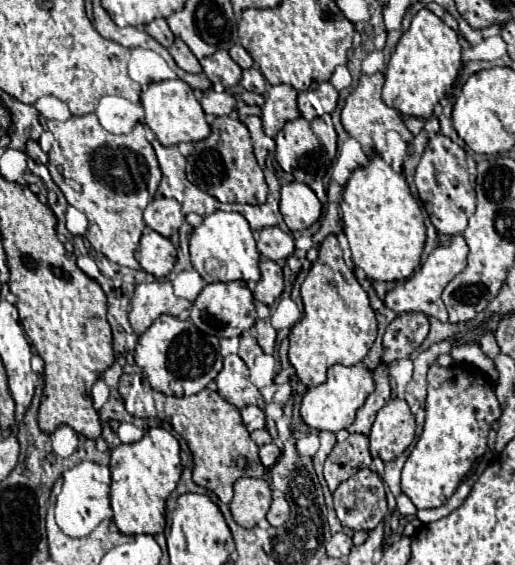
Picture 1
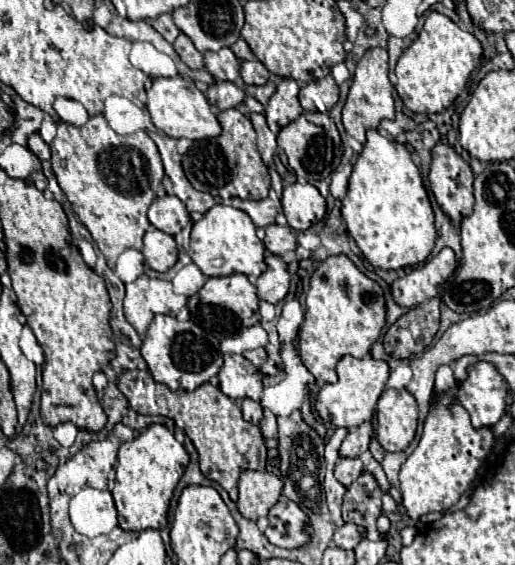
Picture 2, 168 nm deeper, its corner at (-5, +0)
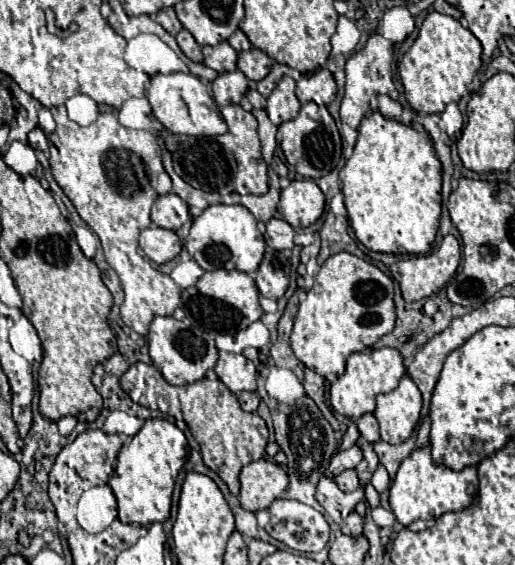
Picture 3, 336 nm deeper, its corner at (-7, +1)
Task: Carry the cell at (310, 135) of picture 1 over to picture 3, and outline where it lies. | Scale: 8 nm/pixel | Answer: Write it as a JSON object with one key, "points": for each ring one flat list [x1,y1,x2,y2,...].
{"points":[[314,102,304,104,300,114,294,120,280,124,276,140,286,156,286,162,290,166,294,166,296,174,300,174,304,178,318,180,318,178,326,176,338,164,338,160,342,156,340,134,338,134,334,118,328,114,328,110,324,110,324,114,322,114,320,106,316,106]]}

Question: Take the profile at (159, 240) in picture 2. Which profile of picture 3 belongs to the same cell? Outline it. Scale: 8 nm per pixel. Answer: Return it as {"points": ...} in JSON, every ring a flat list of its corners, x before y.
{"points":[[152,224,140,232,140,248,152,262,164,264,180,254,182,242,178,240,176,232]]}

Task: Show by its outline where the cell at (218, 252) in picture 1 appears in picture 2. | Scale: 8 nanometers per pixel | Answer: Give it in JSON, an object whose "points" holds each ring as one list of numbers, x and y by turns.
{"points":[[214,205,200,221,194,223,190,237,190,257,208,277,230,277,234,273,242,273,254,281,258,275,262,275,262,271,266,271,264,243,256,237,252,219,244,211,224,205]]}

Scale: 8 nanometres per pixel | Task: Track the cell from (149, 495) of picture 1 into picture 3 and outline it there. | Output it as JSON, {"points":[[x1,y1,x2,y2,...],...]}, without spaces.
{"points":[[148,418,140,432,122,446,110,488,118,500,118,520,124,524,164,522,170,516,170,498,176,476,188,458,188,442,184,432,162,418]]}

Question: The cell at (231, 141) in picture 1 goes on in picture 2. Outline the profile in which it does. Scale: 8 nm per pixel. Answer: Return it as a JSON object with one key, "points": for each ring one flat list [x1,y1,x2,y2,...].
{"points":[[228,109,220,111,218,121,222,125,222,133,214,139,196,141,182,157,182,167,188,181,198,191,206,191,222,199,266,199,270,191,270,175,256,149,256,131,252,129,250,119,238,109]]}

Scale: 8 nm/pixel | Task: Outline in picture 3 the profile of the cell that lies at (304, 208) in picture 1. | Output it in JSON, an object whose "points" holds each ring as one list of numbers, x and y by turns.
{"points":[[292,180,280,194,280,212,292,228,306,228,324,212,324,194,312,180]]}

